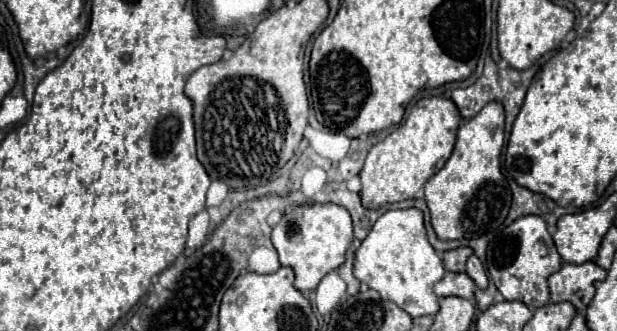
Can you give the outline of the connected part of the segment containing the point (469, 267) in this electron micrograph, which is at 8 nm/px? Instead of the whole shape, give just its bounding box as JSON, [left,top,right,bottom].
[466,255,488,289]

